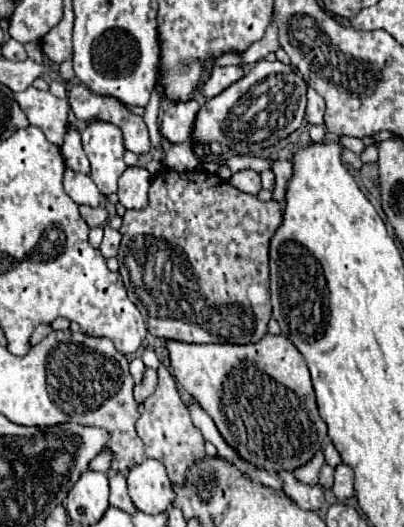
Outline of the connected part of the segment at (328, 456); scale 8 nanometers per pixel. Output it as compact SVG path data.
M327 442L327 444L325 444L323 452L325 452L325 460L327 460L327 464L329 464L331 468L337 468L337 466L341 464L341 458L339 458L339 452L335 450L335 446L333 446L331 442Z

